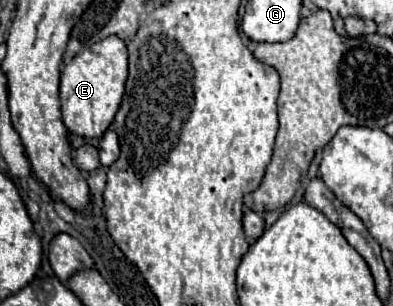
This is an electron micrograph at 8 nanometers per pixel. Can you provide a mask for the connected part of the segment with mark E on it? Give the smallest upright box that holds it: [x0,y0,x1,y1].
[59,38,127,140]

